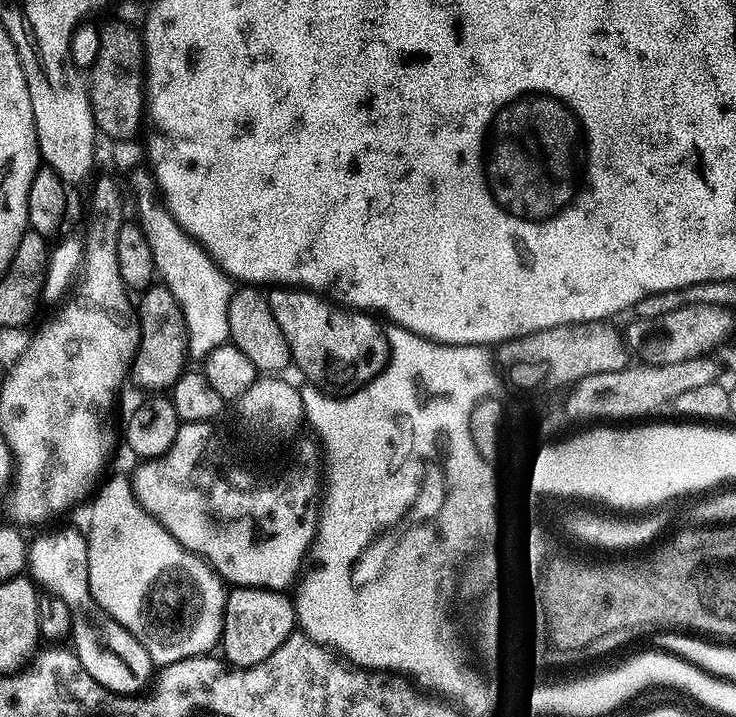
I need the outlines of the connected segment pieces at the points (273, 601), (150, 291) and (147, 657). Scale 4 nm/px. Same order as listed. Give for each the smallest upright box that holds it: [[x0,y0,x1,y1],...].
[[218,587,297,668],[130,283,189,394],[26,528,153,693]]

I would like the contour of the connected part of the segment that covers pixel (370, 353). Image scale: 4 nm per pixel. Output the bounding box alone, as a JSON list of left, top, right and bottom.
[267,286,388,390]

